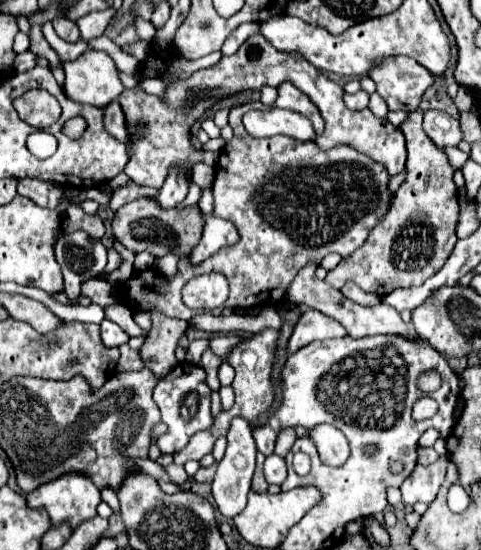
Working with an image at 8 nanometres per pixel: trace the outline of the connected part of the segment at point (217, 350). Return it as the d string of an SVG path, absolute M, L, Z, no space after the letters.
M223 335L223 337L213 337L213 345L209 345L209 349L213 349L215 355L225 357L225 355L231 351L231 347L235 347L239 341L241 341L239 337L229 337L229 339L227 339L227 335Z

